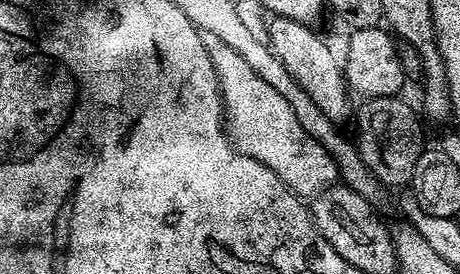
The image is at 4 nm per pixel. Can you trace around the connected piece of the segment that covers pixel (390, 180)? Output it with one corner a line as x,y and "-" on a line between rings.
394,96
392,98
366,98
360,103
362,106
359,107
358,110
356,107
355,110
355,118
357,114
357,138
355,137
355,145
357,147
357,150
363,156
363,160
367,164
367,168
371,168
371,172
375,175
375,177
378,178
378,180
380,180
384,186
390,188
396,188
396,186
401,186
404,184
404,182
405,185
412,183
413,173
415,172
415,164
419,160
419,156
427,148
427,142
425,142
425,130
423,127
421,127
422,119
419,117
418,111
416,109
414,109
415,111
413,111
412,108
409,107
403,99
404,97
401,96

